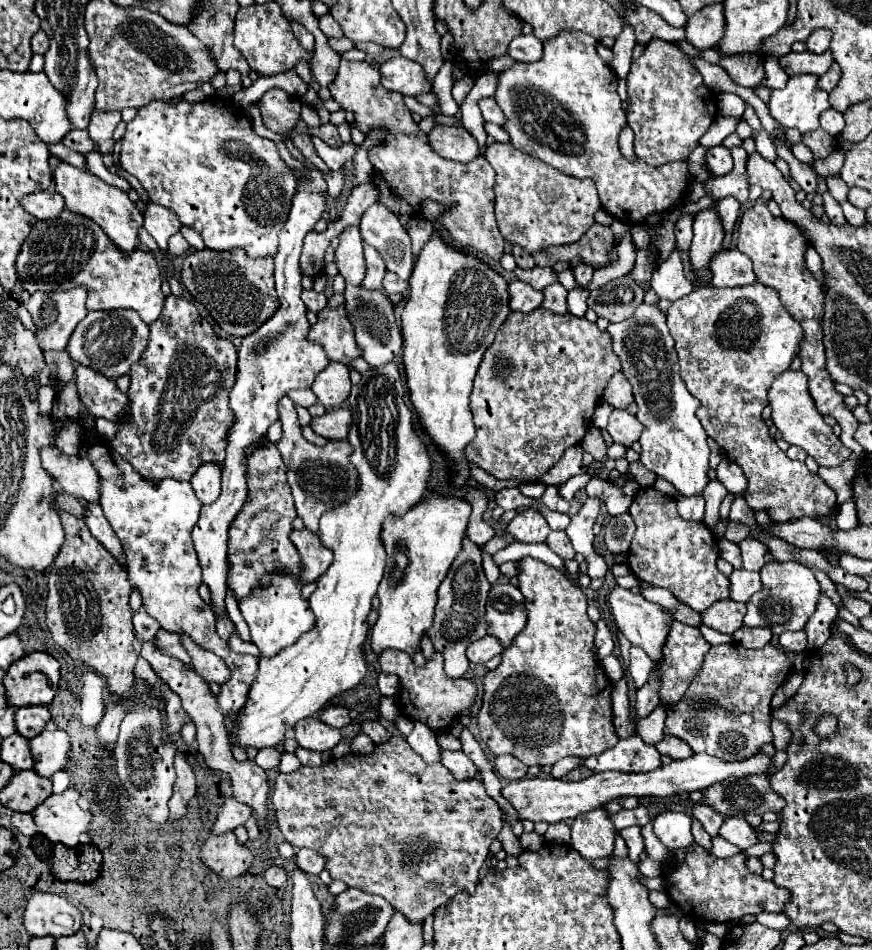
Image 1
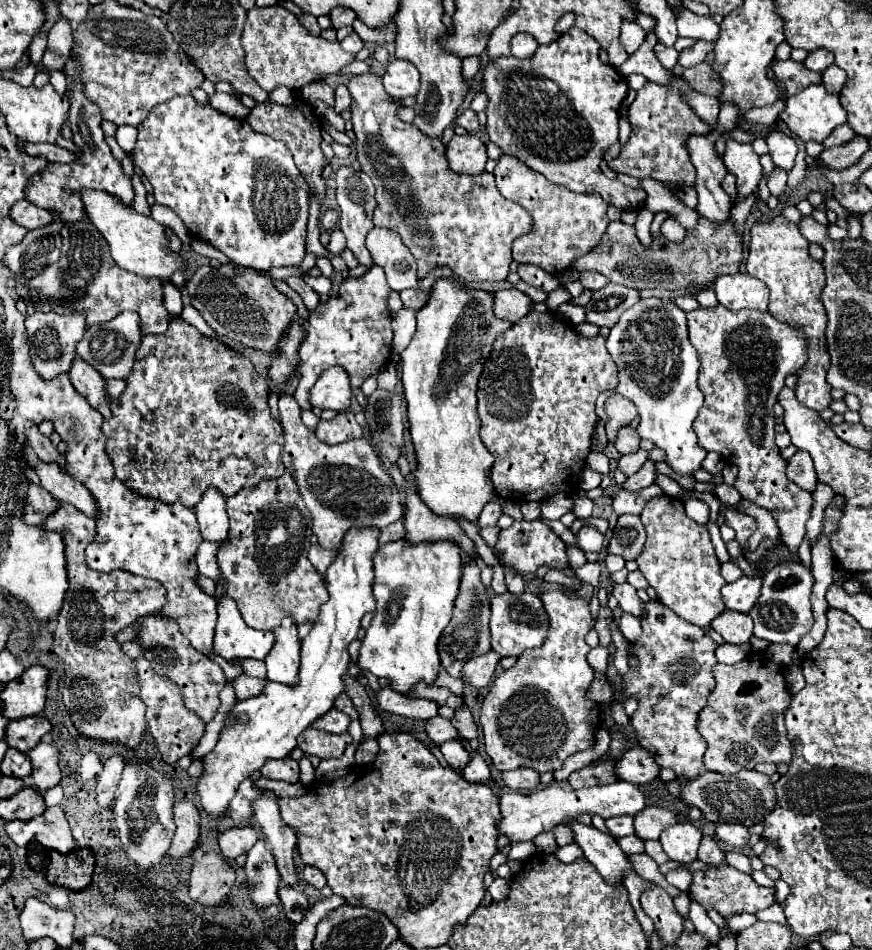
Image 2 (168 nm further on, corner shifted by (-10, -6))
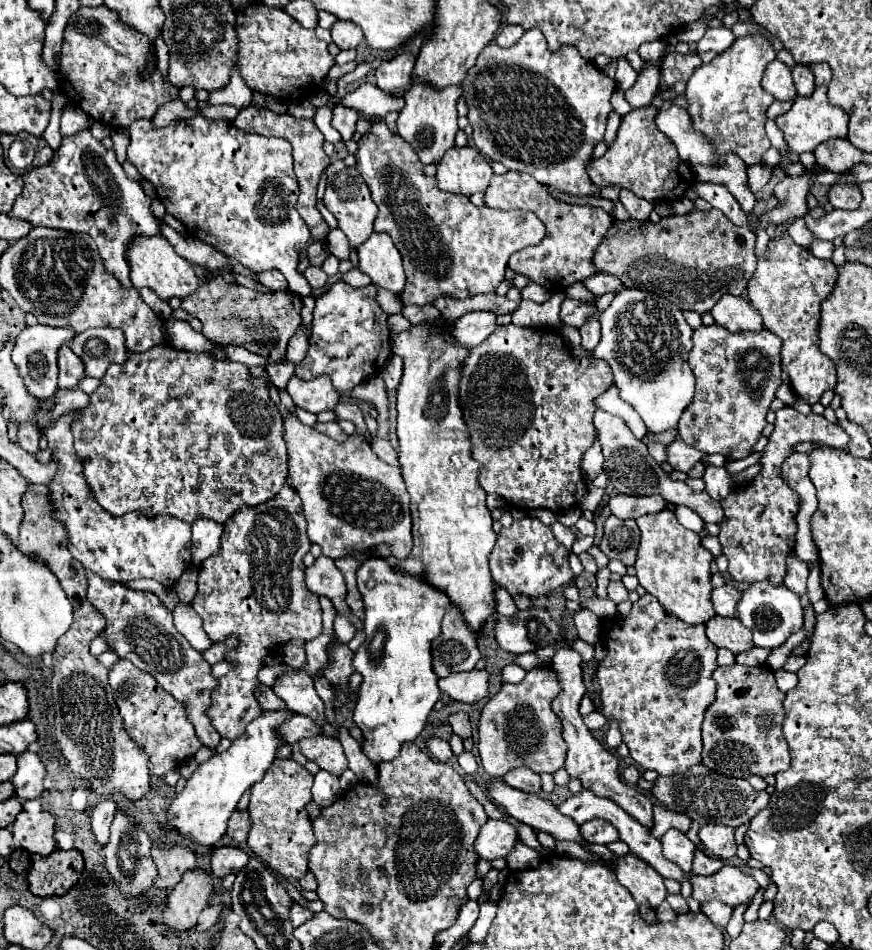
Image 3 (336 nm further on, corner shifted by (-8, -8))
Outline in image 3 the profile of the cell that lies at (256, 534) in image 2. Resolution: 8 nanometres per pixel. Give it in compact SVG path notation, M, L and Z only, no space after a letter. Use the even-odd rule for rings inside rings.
M284 484L272 500L266 500L258 506L242 506L240 510L236 510L224 524L218 554L210 556L200 566L198 594L194 596L190 606L204 620L204 632L212 642L224 640L228 634L240 638L238 650L230 652L230 656L226 658L228 662L236 662L238 666L218 680L218 688L212 694L212 706L208 710L208 716L212 718L212 724L222 738L236 740L246 730L246 724L258 718L258 712L262 708L254 698L254 688L258 684L256 674L262 668L262 658L288 640L300 638L308 642L322 634L322 608L318 604L318 594L310 592L306 586L306 566L302 558L308 552L310 540L306 534L306 520L302 516L302 500L298 500L294 488Z

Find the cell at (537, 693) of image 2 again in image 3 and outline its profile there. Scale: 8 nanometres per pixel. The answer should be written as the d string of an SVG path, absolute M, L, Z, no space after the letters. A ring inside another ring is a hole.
M536 666L526 672L526 678L520 684L502 684L496 696L492 696L486 706L482 708L480 720L478 720L478 752L480 752L480 762L486 774L494 778L502 778L506 772L526 766L534 770L536 774L542 772L556 772L558 768L564 766L566 758L566 742L562 738L562 726L558 716L552 710L552 700L562 692L562 684L558 680L558 674L554 672L552 666Z

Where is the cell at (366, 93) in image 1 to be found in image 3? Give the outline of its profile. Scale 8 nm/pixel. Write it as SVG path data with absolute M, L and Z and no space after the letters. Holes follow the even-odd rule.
M384 118L368 120L372 126L360 138L356 156L356 168L366 180L372 200L378 206L378 216L374 220L374 232L386 232L392 236L396 248L402 254L404 272L406 272L406 288L400 294L402 304L430 304L438 296L456 296L468 298L482 292L494 292L496 286L504 280L504 272L508 266L508 258L526 248L536 246L546 234L544 224L534 212L528 210L496 210L488 206L474 206L470 196L442 192L438 188L436 176L424 174L424 164L418 154L402 140L396 132L390 132Z

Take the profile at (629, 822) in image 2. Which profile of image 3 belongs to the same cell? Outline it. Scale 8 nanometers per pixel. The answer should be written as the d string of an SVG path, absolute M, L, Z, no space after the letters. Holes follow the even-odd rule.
M602 818L588 820L580 828L582 828L582 834L586 834L586 840L592 840L594 844L610 844L610 842L620 840L618 830Z

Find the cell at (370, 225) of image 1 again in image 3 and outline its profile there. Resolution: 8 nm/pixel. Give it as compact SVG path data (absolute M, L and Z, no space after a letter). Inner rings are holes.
M372 234L362 246L358 246L360 270L372 278L372 284L400 294L406 284L400 252L396 250L388 234Z

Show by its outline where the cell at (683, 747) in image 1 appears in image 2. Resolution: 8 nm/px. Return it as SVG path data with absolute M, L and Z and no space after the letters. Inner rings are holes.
M650 600L644 606L642 634L632 644L632 654L638 658L640 668L630 668L626 674L620 676L624 698L638 700L638 710L630 718L638 744L650 750L650 754L656 758L656 764L660 768L672 768L676 776L682 778L696 778L704 770L702 756L706 752L706 742L698 732L698 714L708 704L708 696L716 686L712 676L712 668L716 666L714 650L716 650L716 642L708 636L706 630L692 626L690 622L684 622L680 616L676 616L658 600Z

